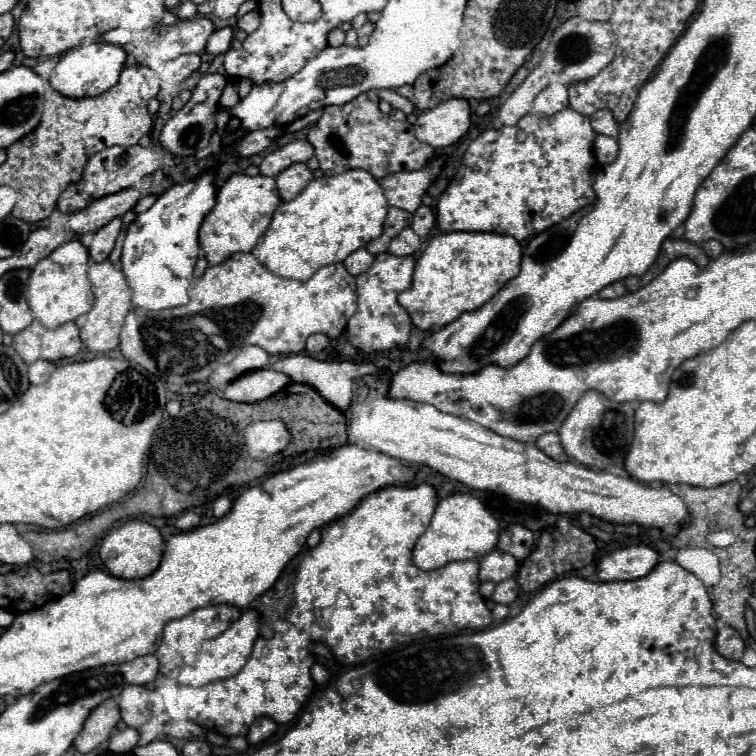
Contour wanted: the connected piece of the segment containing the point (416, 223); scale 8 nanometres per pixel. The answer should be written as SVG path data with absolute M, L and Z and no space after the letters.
M418 207L418 211L414 213L414 221L412 221L412 225L410 225L412 229L414 229L414 233L418 235L418 237L428 237L428 233L430 233L430 229L434 227L434 213L430 211L430 207Z

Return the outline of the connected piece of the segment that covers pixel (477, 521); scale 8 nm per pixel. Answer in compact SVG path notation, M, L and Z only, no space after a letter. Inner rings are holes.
M457 492L438 501L428 529L424 531L424 535L420 535L420 539L414 545L412 559L416 567L424 571L440 569L452 561L478 561L480 557L490 553L492 547L496 547L498 533L498 521L486 504L471 493Z

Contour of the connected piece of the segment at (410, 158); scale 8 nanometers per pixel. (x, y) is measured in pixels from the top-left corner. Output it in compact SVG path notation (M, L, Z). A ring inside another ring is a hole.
M374 89L358 95L352 103L324 107L322 117L308 131L308 141L314 145L320 169L326 175L364 169L374 179L382 179L390 173L422 169L436 155L428 143L416 139L414 127L408 121L394 121L378 109L378 95Z

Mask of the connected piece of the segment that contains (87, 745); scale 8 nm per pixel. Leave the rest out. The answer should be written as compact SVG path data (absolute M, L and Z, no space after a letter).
M106 699L86 719L84 729L74 739L74 748L82 754L90 753L100 743L104 743L104 741L110 739L110 735L116 729L118 721L120 721L120 709L118 709L116 699Z

